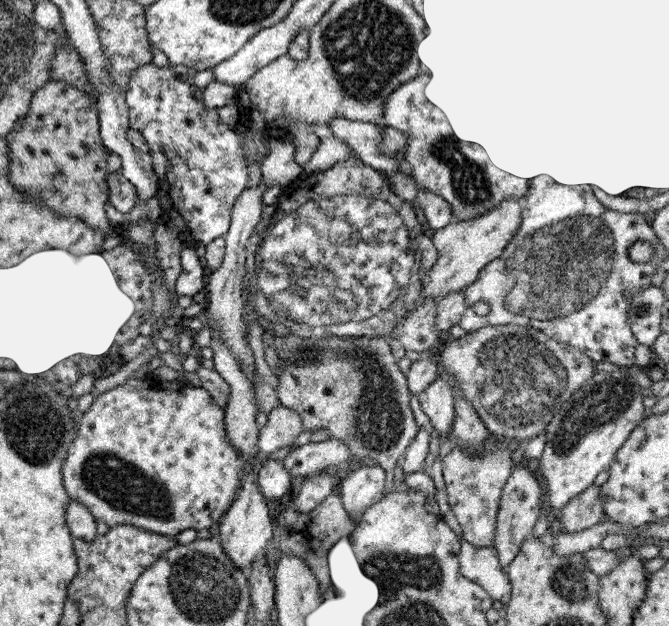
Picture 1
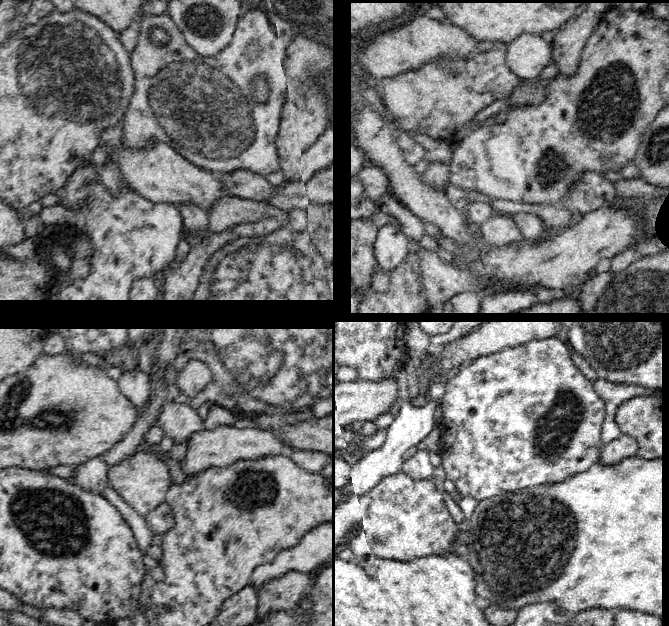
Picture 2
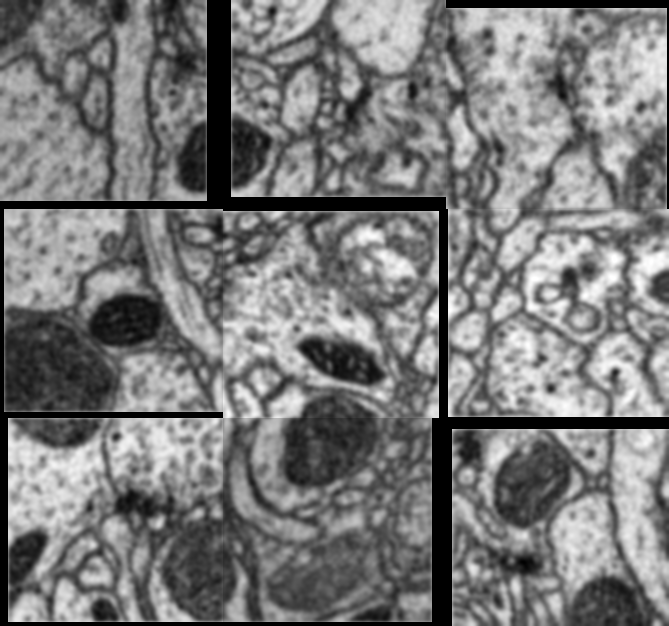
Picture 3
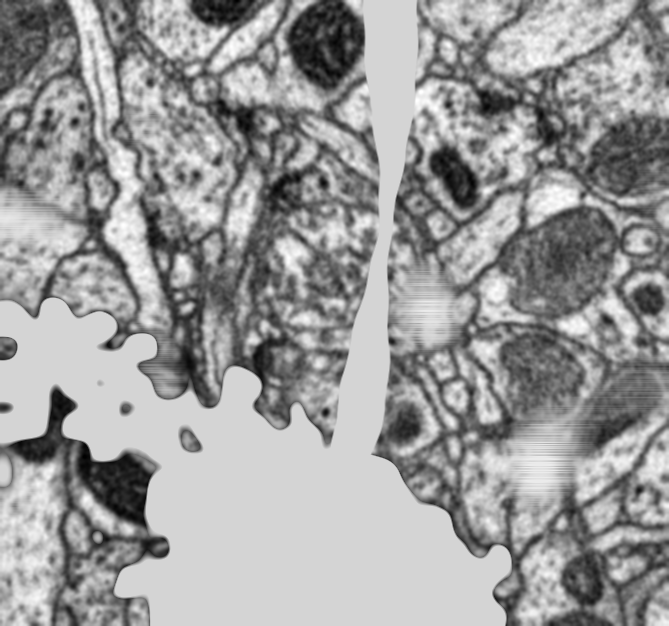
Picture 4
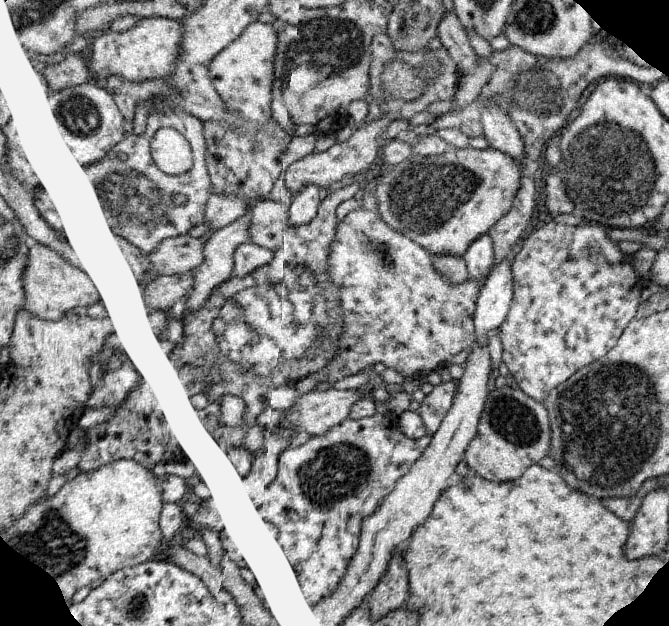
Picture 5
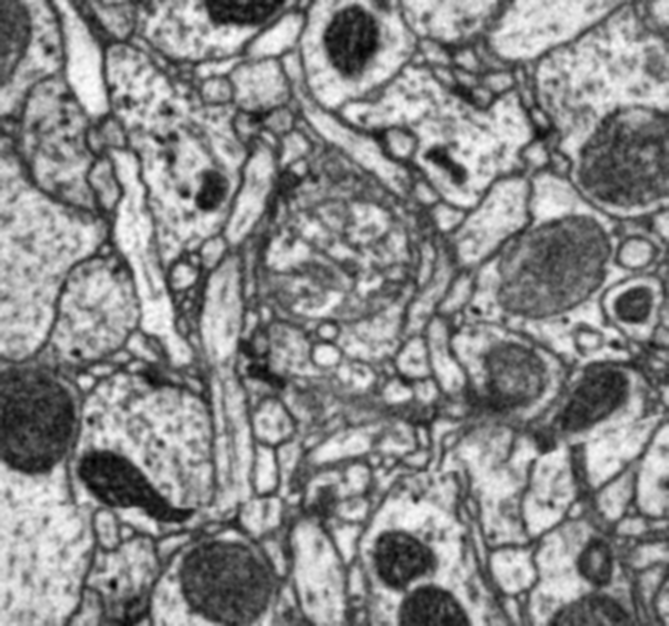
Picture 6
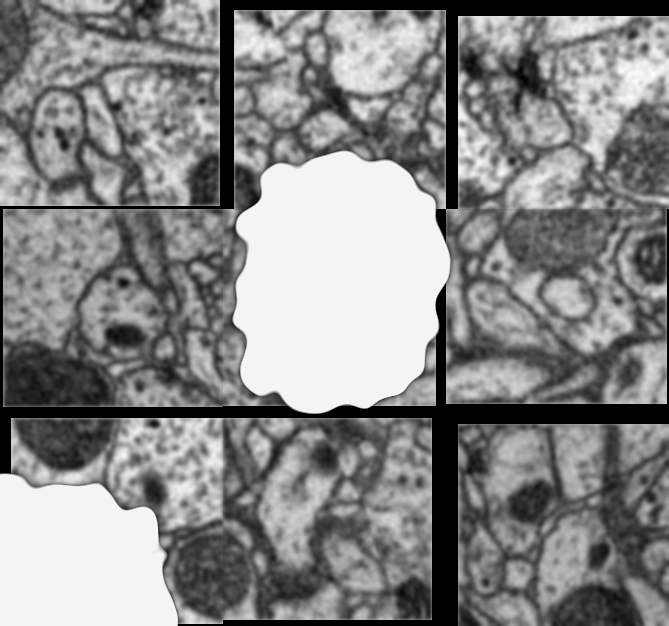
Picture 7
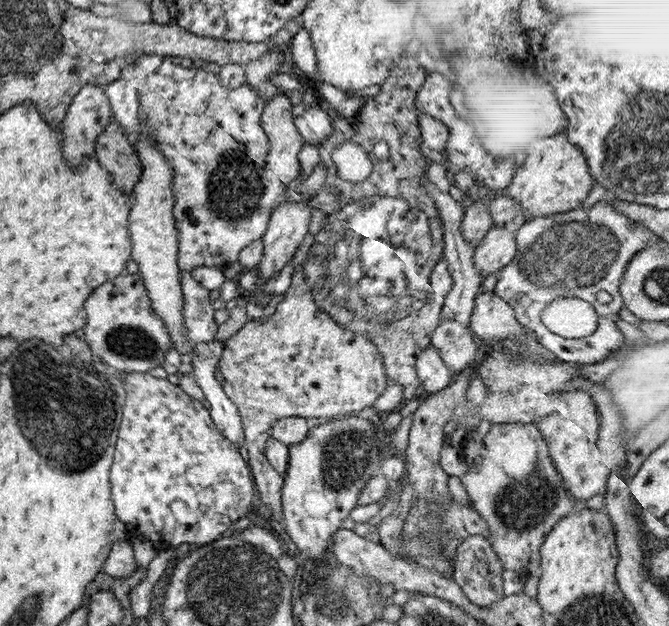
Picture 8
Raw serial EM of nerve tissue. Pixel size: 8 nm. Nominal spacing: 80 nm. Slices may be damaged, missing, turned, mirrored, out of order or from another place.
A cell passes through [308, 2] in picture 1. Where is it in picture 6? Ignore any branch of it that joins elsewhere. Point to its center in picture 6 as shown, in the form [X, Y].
[283, 35]

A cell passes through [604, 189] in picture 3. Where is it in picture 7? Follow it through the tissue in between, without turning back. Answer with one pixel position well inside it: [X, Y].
[549, 185]

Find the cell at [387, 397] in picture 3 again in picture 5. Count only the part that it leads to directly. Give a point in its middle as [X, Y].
[401, 311]

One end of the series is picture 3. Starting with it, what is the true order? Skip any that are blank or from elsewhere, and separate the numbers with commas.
3, 5, 8, 7, 2, 6, 4, 1

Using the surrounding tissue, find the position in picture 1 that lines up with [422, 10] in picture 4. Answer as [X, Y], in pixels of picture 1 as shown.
[413, 4]

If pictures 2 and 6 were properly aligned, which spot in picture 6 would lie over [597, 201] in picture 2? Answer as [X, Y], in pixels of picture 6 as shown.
[353, 580]

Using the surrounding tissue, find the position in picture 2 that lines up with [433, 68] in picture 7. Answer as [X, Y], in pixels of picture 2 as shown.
[74, 352]

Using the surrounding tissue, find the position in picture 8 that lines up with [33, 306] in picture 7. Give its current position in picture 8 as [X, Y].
[31, 308]

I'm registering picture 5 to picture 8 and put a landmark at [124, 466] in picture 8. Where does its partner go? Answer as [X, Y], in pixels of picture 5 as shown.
[605, 340]

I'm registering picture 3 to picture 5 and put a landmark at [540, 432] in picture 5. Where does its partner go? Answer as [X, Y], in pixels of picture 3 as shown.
[92, 337]

